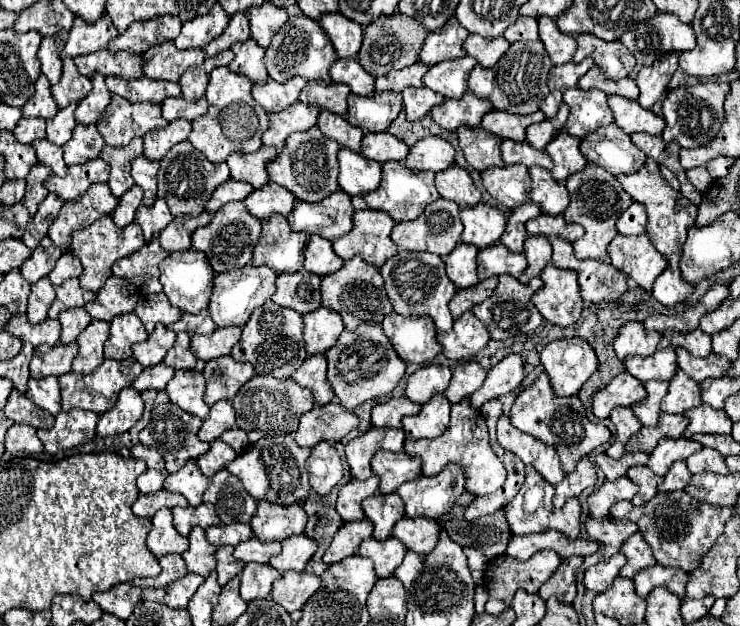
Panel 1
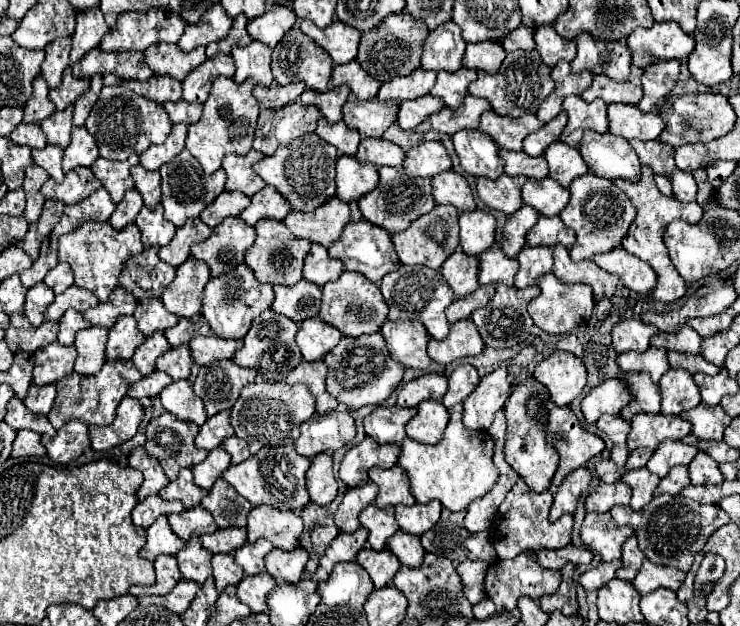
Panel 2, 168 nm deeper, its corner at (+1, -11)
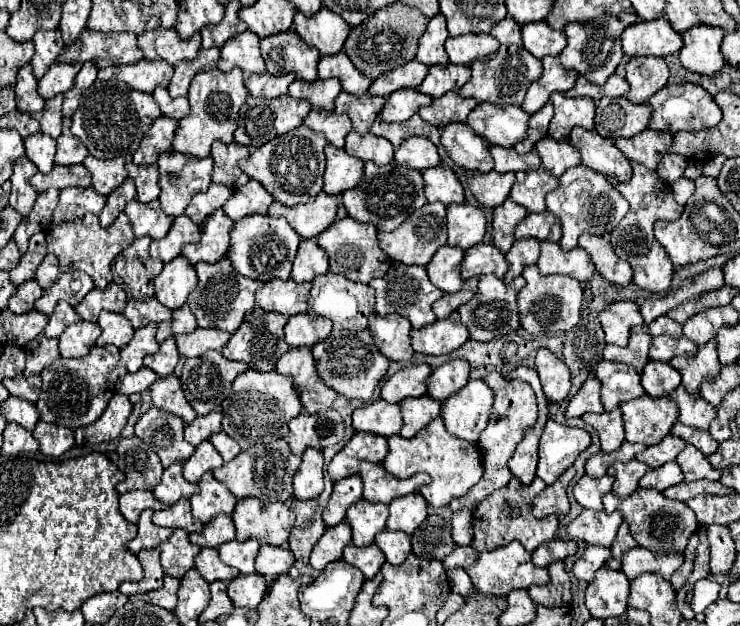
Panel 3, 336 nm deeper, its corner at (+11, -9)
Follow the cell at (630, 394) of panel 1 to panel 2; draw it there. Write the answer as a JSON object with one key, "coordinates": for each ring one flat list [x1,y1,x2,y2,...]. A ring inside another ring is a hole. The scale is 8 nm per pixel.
{"coordinates":[[606,379,606,383,600,383,582,399,582,413,588,423,596,423,604,413,618,415,628,401,630,393,620,379]]}

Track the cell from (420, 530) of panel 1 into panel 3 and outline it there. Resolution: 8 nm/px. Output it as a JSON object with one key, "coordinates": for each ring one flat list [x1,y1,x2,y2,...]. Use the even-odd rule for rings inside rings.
{"coordinates":[[382,531,376,535,376,545,382,549,382,553,386,555,386,561,390,565,402,565,404,559,408,557,410,549,410,537,406,533,400,531]]}

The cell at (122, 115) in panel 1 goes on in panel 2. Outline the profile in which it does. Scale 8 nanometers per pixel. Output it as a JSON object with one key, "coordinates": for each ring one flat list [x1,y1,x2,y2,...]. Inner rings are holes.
{"coordinates":[[122,83,112,87,102,87,100,97,94,103,84,125,88,133,94,137,100,149,100,157,114,161,126,161,132,153,140,155,150,145,162,143,172,129,172,121,162,105,150,103,150,99,146,99,144,95,134,95,134,91,130,91]]}

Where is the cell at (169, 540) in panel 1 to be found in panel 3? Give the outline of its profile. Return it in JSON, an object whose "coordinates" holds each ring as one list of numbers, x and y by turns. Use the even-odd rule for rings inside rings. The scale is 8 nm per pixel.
{"coordinates":[[144,509,142,515,140,515,140,521,138,521,138,539,142,541,142,547,144,549,152,549,152,547,158,547,162,545,162,533,164,529,154,525,152,523,152,509]]}

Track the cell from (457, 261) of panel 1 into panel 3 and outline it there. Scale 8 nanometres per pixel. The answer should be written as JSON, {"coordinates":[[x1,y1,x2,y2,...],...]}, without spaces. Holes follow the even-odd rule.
{"coordinates":[[444,245,436,251,430,265,426,267,432,283,438,285,444,293,456,293,462,289,462,285,464,285,464,279,460,275,462,257,464,257,462,249]]}

